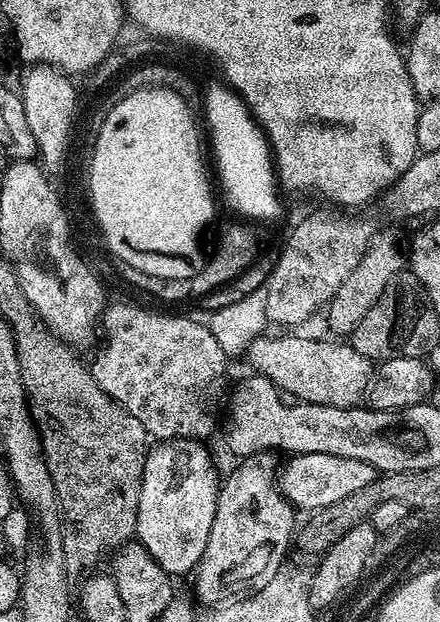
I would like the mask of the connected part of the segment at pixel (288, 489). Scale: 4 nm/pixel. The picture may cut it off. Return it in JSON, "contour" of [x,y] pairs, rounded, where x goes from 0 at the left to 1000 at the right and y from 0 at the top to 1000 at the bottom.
{"contour":[[[741,727],[668,730],[652,741],[655,744],[648,749],[643,744],[632,756],[632,786],[675,822],[716,823],[764,809],[766,804],[786,804],[795,791],[832,785],[832,778],[841,778],[859,765],[857,756],[823,740],[750,733]]]}

